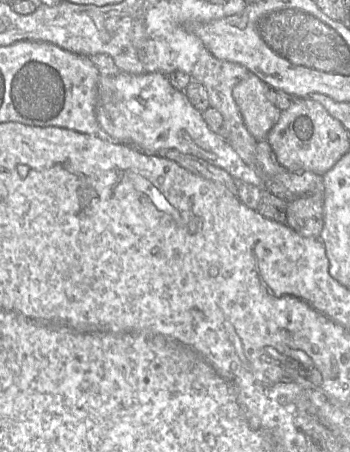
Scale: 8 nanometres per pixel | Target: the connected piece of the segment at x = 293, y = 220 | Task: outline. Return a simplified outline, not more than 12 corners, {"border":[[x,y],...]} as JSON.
{"border":[[299,198],[287,203],[286,225],[319,238],[323,201]]}

